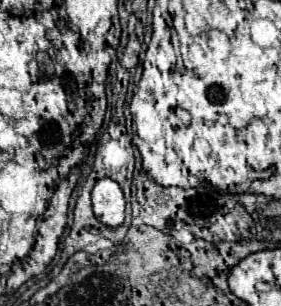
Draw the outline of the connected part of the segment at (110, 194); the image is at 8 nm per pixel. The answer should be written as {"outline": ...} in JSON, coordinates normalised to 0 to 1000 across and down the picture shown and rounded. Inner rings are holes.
{"outline":[[[370,578],[342,592],[327,618],[327,676],[335,676],[342,716],[363,722],[370,735],[420,742],[441,729],[448,657],[427,605],[406,585]]]}

